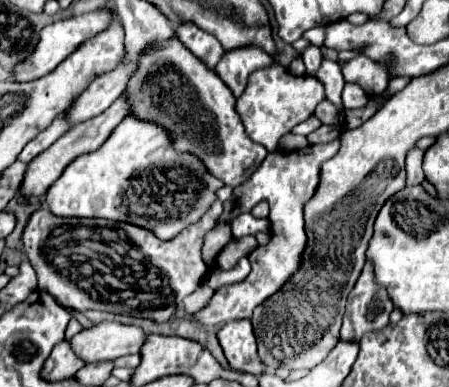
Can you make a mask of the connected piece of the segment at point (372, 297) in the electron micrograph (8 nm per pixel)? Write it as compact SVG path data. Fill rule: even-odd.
M368 259L352 293L348 295L340 339L358 341L364 333L384 329L392 309L394 305L386 293L386 287L374 281L374 265L370 265Z

